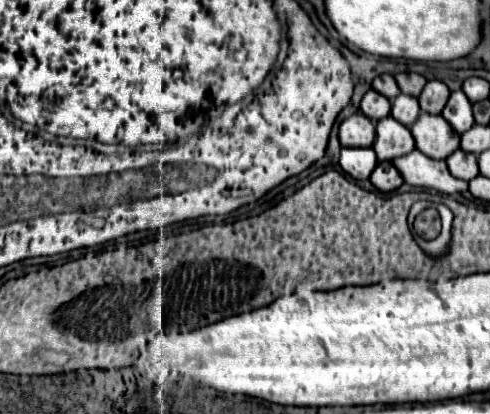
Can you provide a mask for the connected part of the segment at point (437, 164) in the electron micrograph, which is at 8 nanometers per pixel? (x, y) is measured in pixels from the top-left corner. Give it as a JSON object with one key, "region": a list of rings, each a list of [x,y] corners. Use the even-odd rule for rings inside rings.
{"region":[[[414,150],[406,156],[394,160],[394,166],[400,170],[402,178],[410,186],[438,190],[442,194],[454,194],[468,190],[466,180],[458,180],[448,172],[446,162],[424,156],[420,150]]]}

